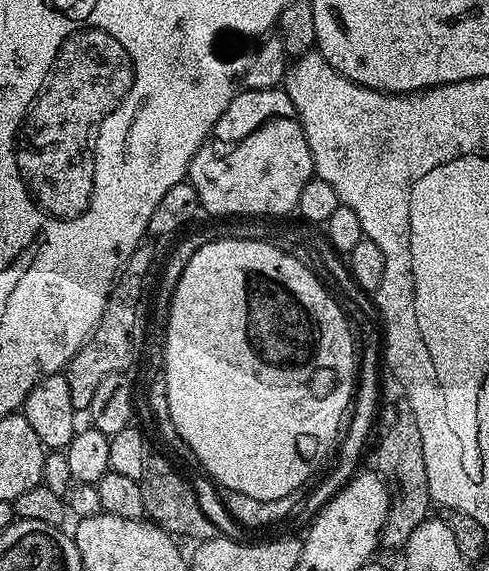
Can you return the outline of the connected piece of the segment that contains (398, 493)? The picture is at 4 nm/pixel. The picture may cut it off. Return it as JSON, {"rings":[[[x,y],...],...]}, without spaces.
{"rings":[[[405,400],[400,401],[398,405],[397,420],[380,433],[379,443],[375,446],[375,463],[373,466],[383,483],[386,484],[387,494],[391,497],[387,522],[383,526],[382,545],[384,547],[402,548],[409,540],[413,528],[417,528],[422,522],[427,521],[429,517],[427,509],[432,509],[433,503],[429,492],[429,480],[425,476],[425,451],[421,449],[421,431],[417,424],[417,416],[413,416],[413,408]]]}

